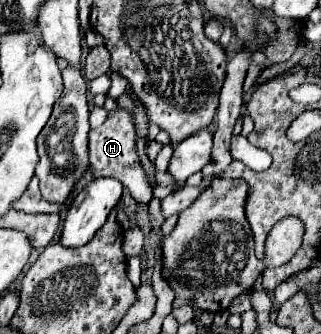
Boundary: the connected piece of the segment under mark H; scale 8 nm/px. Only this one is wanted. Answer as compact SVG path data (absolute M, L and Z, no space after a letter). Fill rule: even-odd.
M117 104L117 110L111 112L99 128L93 128L89 132L89 168L95 178L111 176L111 178L117 178L119 182L123 182L123 186L131 192L131 196L137 202L147 204L151 200L153 188L147 180L147 176L143 174L143 168L141 168L137 152L135 152L135 128L133 128L133 120L131 120L131 114L127 108L121 108Z

